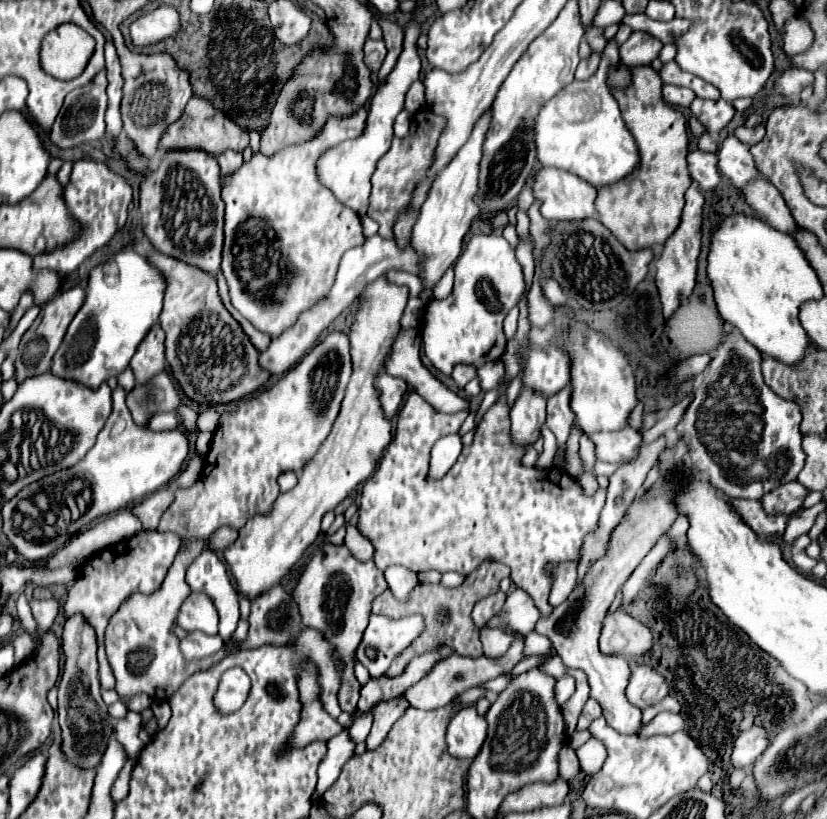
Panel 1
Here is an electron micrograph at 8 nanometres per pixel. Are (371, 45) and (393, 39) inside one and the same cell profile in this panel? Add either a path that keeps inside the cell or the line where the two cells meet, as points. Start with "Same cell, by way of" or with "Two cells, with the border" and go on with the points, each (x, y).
Two cells, with the border (378, 73), (387, 56), (387, 48), (383, 39)

